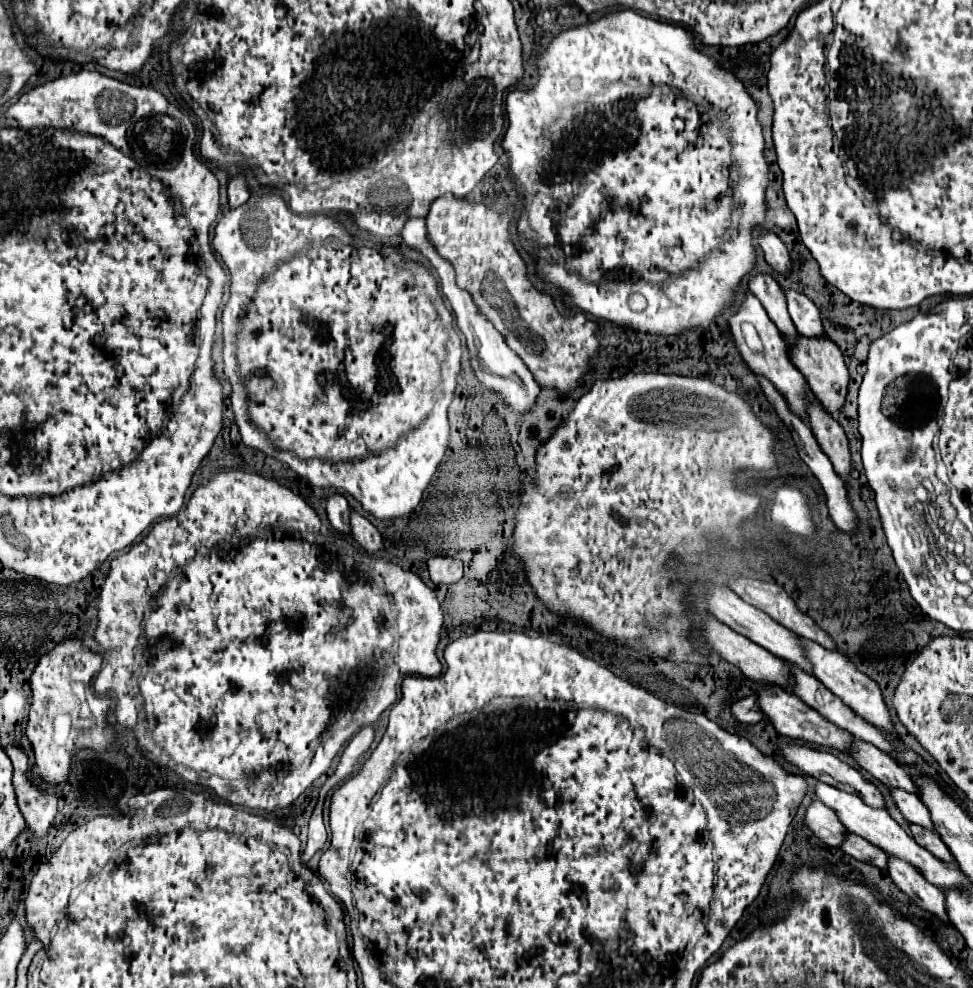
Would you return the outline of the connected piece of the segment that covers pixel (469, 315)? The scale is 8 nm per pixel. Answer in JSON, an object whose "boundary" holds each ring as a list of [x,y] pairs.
{"boundary":[[[408,217],[404,229],[402,229],[402,237],[404,241],[418,249],[434,267],[438,279],[440,279],[440,287],[444,297],[450,301],[454,315],[456,315],[456,323],[460,327],[460,331],[466,335],[466,343],[468,343],[468,351],[470,351],[470,361],[472,361],[472,369],[476,371],[476,377],[484,383],[484,387],[488,387],[490,391],[498,393],[500,397],[506,399],[506,403],[512,407],[512,411],[516,413],[526,413],[532,405],[534,399],[540,393],[540,387],[536,385],[530,369],[524,365],[524,361],[506,345],[504,337],[494,329],[494,325],[476,309],[476,303],[472,301],[472,297],[468,295],[466,289],[460,289],[456,285],[456,273],[454,267],[448,259],[440,257],[434,249],[434,245],[428,241],[428,229],[426,229],[426,219],[424,217]]]}

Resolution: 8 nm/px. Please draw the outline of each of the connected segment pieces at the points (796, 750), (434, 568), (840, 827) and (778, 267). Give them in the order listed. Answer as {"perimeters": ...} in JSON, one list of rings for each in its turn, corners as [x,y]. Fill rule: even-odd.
{"perimeters":[[[[782,745],[782,755],[802,769],[806,775],[828,783],[840,791],[858,795],[866,805],[874,809],[886,809],[886,799],[882,791],[872,785],[860,771],[850,767],[848,763],[840,761],[836,755],[828,751],[816,751],[810,747],[798,747],[798,745]]],[[[432,557],[432,561],[428,561],[428,571],[436,587],[454,585],[462,579],[462,561],[454,557]]],[[[814,801],[806,809],[804,821],[814,831],[814,835],[830,847],[840,847],[848,835],[848,829],[844,827],[844,823],[840,823],[838,815],[820,801]]],[[[764,233],[760,235],[760,247],[764,249],[766,255],[766,263],[780,275],[788,273],[792,269],[792,261],[790,255],[784,247],[784,243],[774,235],[774,233]]]]}

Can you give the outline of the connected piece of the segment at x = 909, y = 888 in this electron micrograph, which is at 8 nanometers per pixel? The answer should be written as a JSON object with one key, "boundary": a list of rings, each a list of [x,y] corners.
{"boundary":[[[890,857],[888,861],[888,875],[896,883],[896,887],[906,893],[920,909],[936,915],[940,921],[950,923],[944,903],[944,893],[930,885],[918,869],[908,865],[906,861],[898,861],[896,857]]]}

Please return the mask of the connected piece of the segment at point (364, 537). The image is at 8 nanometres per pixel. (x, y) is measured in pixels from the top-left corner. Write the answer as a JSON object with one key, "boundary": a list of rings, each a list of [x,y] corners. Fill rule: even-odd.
{"boundary":[[[352,511],[350,517],[352,523],[352,537],[358,541],[358,545],[362,545],[370,555],[378,553],[384,545],[382,545],[382,537],[378,533],[378,529],[362,515],[358,515],[356,511]]]}

